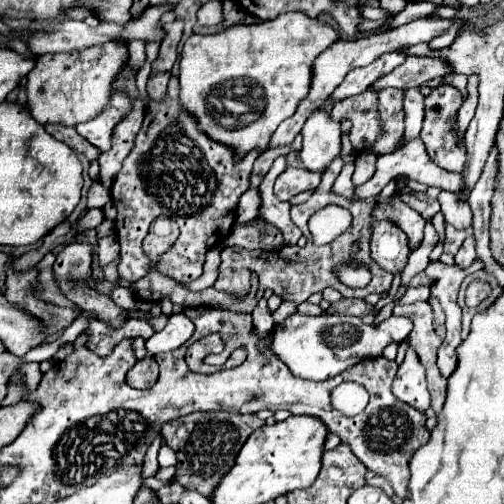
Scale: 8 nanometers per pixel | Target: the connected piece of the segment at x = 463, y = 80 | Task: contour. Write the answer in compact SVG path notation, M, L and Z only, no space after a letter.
M455 73L449 74L445 76L445 80L447 81L448 84L457 88L461 92L464 99L466 99L466 97L468 96L468 92L466 89L467 77L465 75Z

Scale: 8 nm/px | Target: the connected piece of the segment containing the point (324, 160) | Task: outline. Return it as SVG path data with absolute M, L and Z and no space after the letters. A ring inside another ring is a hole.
M324 107L316 109L304 129L304 147L300 151L300 159L310 171L324 171L326 165L340 153L340 123L334 121Z

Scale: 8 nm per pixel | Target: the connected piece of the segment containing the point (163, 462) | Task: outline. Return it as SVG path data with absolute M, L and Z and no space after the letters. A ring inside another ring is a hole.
M167 445L161 446L158 452L158 462L161 467L176 466L176 453Z

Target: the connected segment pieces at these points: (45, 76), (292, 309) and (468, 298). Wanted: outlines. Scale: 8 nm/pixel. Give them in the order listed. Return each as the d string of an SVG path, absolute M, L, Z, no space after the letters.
M106 41L92 45L84 51L70 53L46 53L36 59L34 71L28 75L26 95L28 111L40 125L62 123L76 127L82 121L94 119L112 97L112 81L128 61L128 49L124 43Z
M282 301L282 305L274 311L274 321L276 323L282 323L286 317L290 317L292 313L296 313L296 309L298 309L298 303L292 303L292 301Z
M472 281L466 289L465 302L469 307L477 307L490 295L492 287L486 281Z

